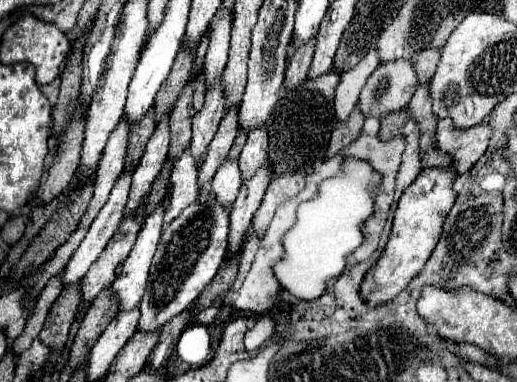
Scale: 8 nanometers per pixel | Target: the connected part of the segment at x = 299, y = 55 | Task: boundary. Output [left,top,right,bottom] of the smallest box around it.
[283,38,315,92]

